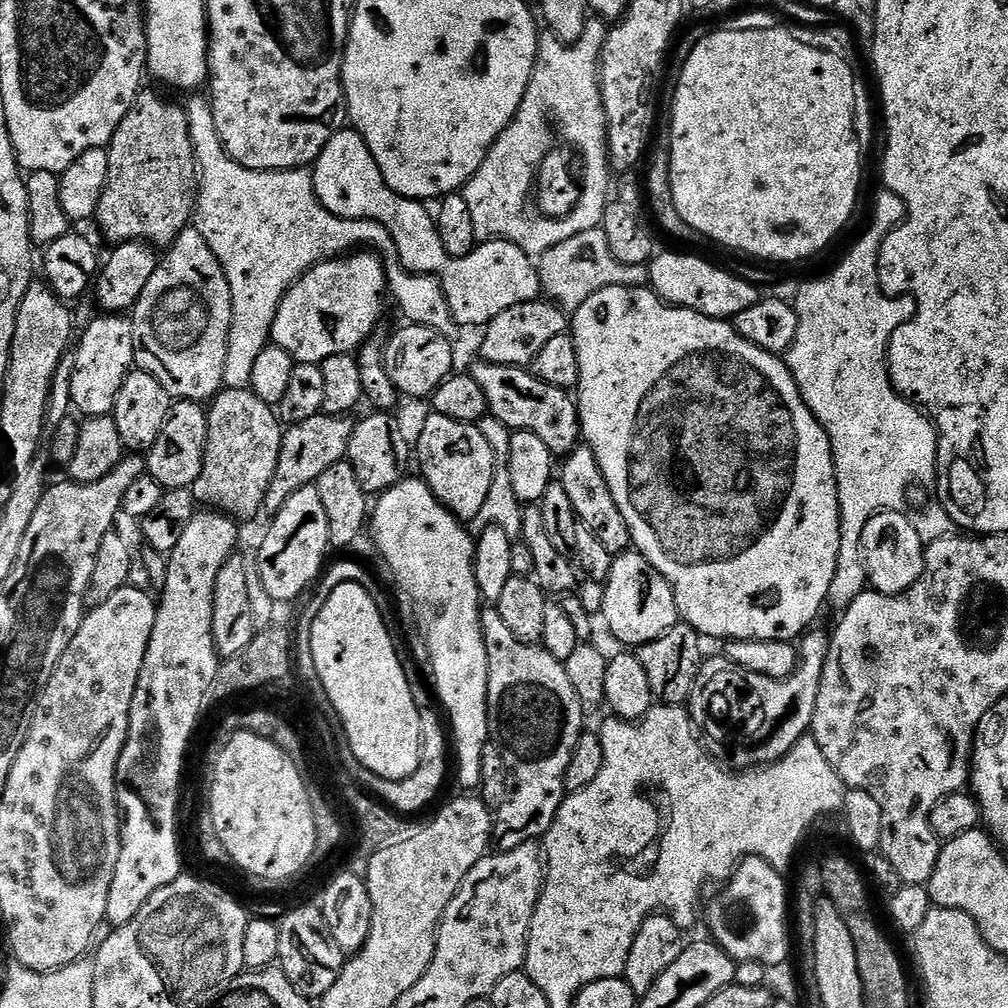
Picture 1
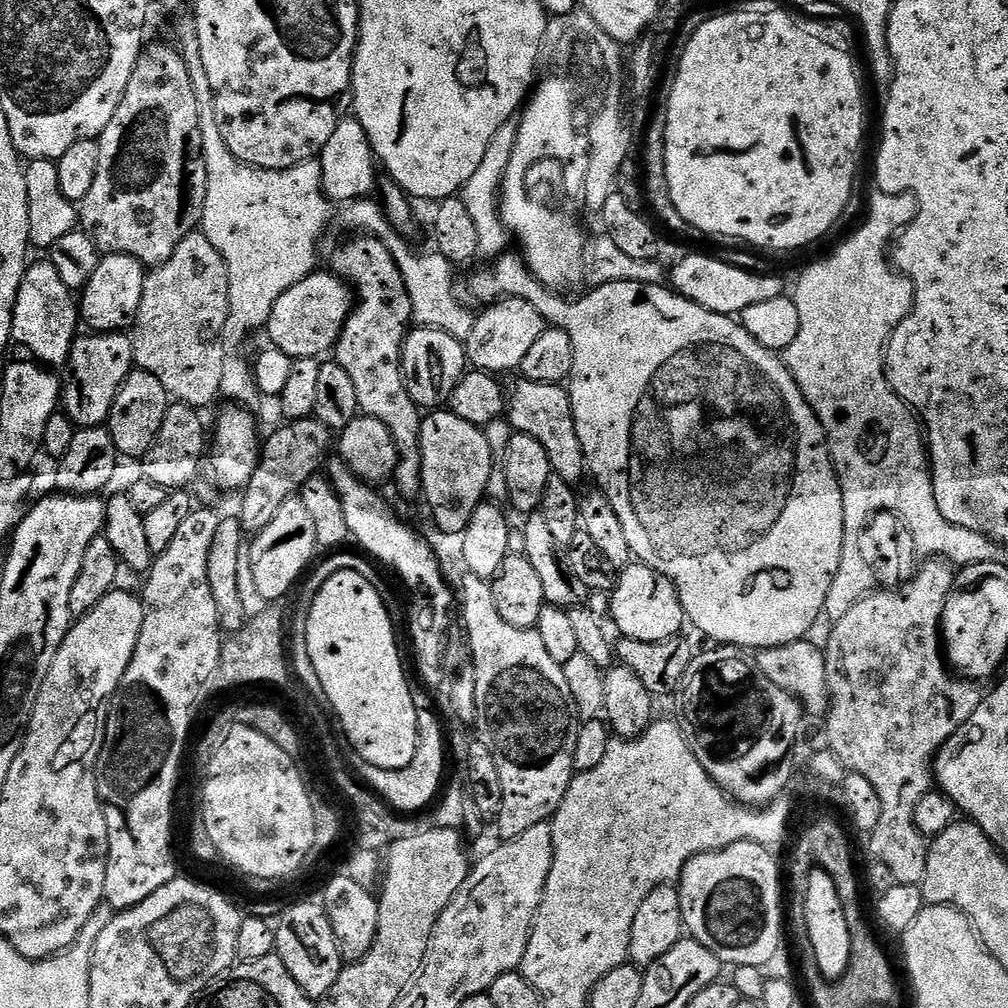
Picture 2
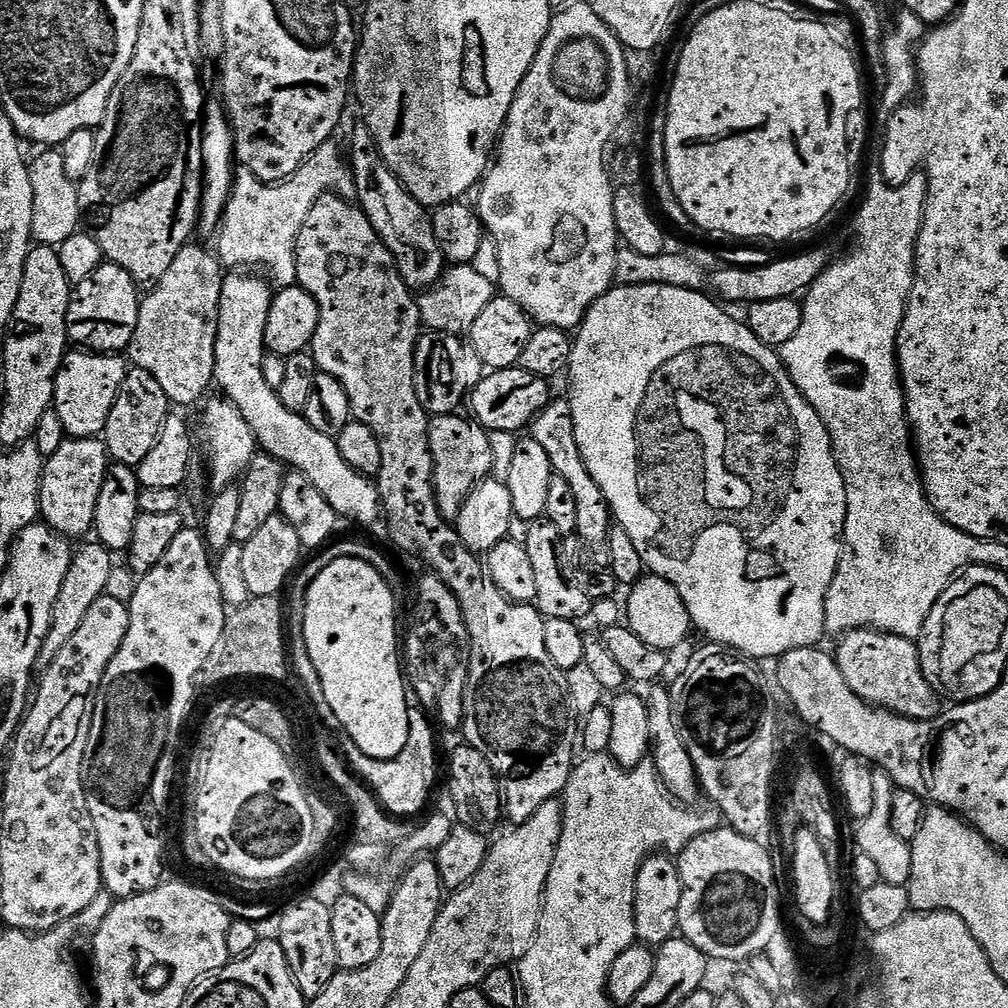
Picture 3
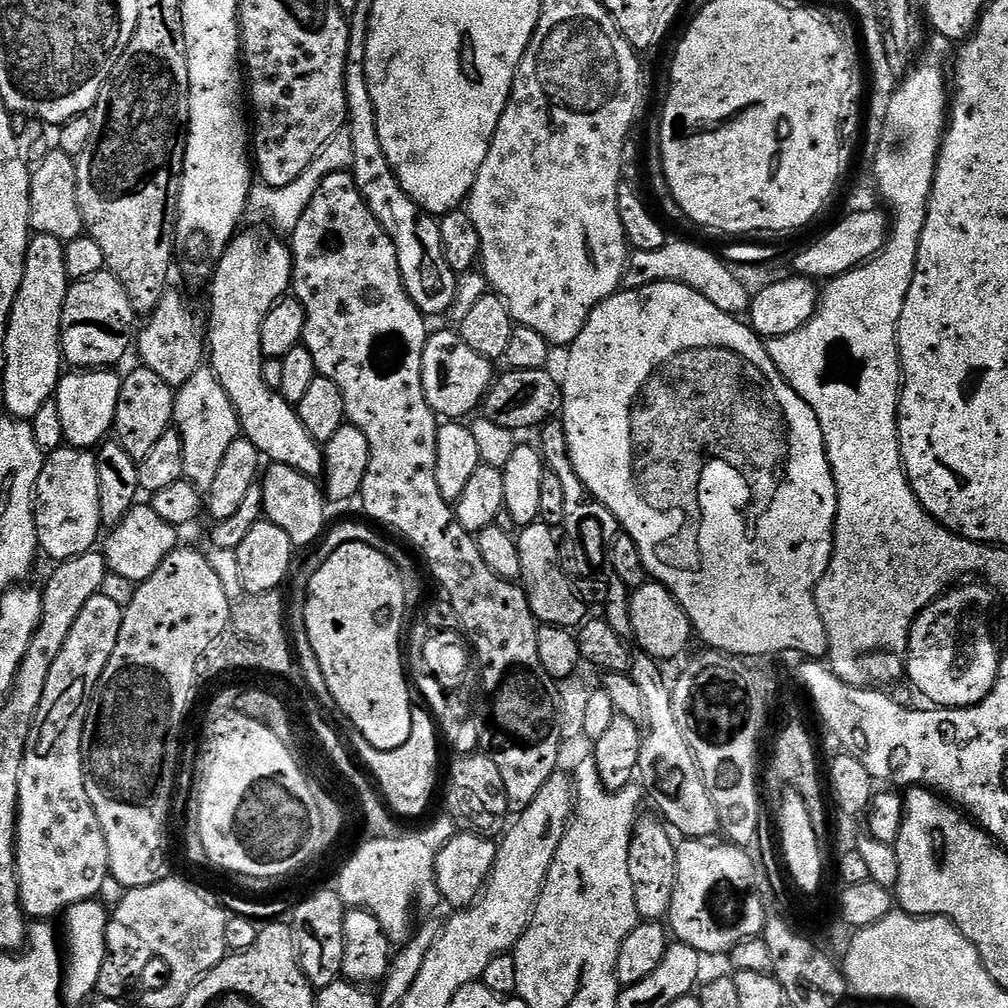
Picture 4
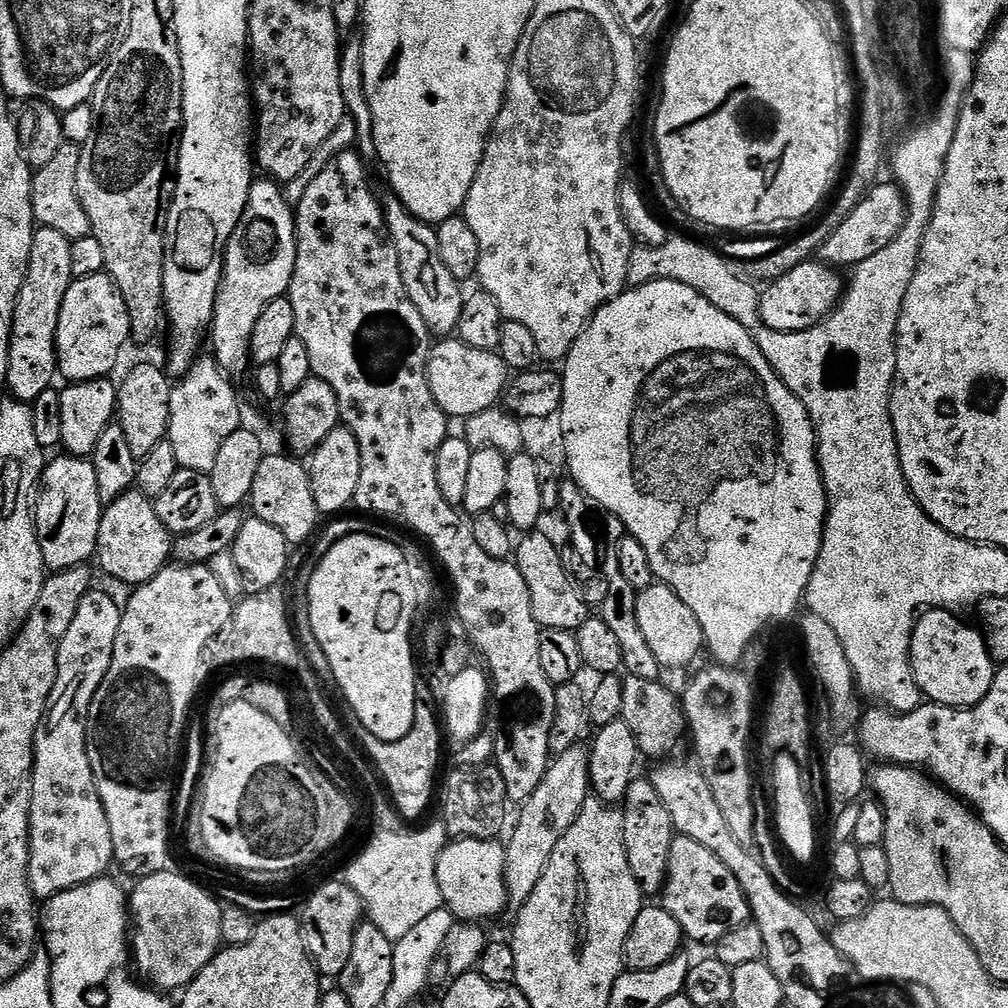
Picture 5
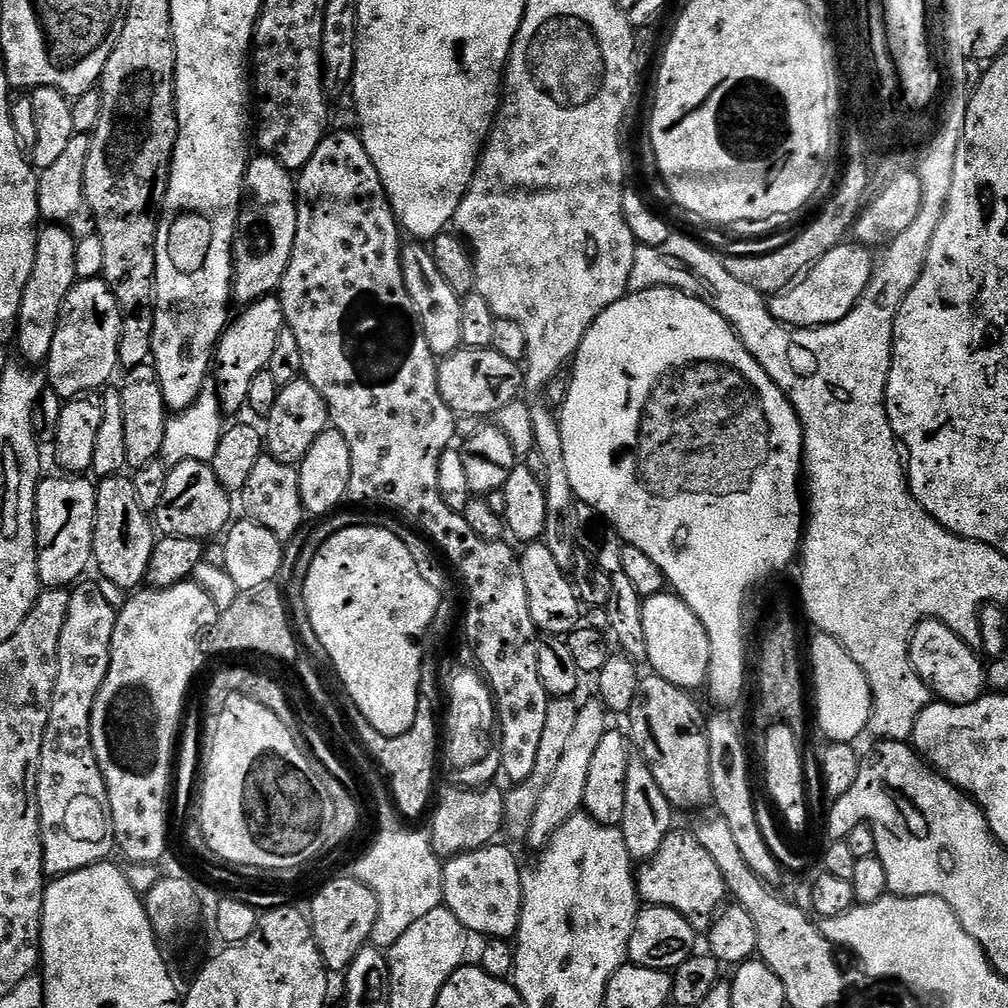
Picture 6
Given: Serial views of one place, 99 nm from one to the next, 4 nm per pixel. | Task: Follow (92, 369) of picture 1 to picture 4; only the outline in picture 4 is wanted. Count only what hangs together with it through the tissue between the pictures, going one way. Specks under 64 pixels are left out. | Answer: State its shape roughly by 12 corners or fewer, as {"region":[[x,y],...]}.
{"region":[[72,370],[54,397],[64,444],[92,450],[113,431],[122,376]]}

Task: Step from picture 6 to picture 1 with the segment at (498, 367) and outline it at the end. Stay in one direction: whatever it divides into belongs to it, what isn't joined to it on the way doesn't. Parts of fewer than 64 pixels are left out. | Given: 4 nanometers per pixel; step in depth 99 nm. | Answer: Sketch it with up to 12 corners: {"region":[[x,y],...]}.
{"region":[[405,323],[383,345],[401,397],[431,397],[453,375],[453,341]]}

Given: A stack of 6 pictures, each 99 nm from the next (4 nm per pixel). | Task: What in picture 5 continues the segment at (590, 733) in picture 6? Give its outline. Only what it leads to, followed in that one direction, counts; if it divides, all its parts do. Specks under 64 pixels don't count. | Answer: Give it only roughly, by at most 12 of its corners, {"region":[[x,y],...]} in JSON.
{"region":[[587,747],[549,763],[506,840],[524,904],[590,800]]}

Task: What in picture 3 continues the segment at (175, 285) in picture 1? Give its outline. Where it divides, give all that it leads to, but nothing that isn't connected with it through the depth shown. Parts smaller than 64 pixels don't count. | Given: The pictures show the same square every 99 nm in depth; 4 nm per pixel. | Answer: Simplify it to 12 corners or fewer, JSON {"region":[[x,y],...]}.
{"region":[[196,242],[140,301],[135,367],[173,405],[216,379],[226,268]]}

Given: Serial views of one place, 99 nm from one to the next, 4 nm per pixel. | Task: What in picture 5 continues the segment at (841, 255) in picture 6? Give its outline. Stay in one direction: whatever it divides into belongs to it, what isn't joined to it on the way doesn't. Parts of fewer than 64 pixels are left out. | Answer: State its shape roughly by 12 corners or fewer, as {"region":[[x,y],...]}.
{"region":[[823,262],[794,266],[759,293],[765,328],[801,332],[846,284]]}

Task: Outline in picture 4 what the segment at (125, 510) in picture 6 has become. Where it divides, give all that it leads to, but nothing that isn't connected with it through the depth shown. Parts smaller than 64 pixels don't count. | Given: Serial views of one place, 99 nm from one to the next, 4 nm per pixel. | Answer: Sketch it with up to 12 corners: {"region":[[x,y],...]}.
{"region":[[137,502],[102,544],[109,573],[144,583],[177,525]]}

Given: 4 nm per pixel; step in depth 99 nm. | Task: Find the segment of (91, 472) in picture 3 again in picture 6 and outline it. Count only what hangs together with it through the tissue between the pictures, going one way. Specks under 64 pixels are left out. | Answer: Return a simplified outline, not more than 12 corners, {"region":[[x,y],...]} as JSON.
{"region":[[96,484],[36,485],[44,588],[75,585],[93,563]]}

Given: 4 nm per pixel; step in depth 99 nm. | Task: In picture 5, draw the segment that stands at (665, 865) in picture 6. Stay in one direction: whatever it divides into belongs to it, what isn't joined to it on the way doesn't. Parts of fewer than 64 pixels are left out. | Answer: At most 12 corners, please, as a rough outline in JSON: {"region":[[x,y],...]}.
{"region":[[673,839],[662,906],[689,941],[750,920],[738,878]]}

